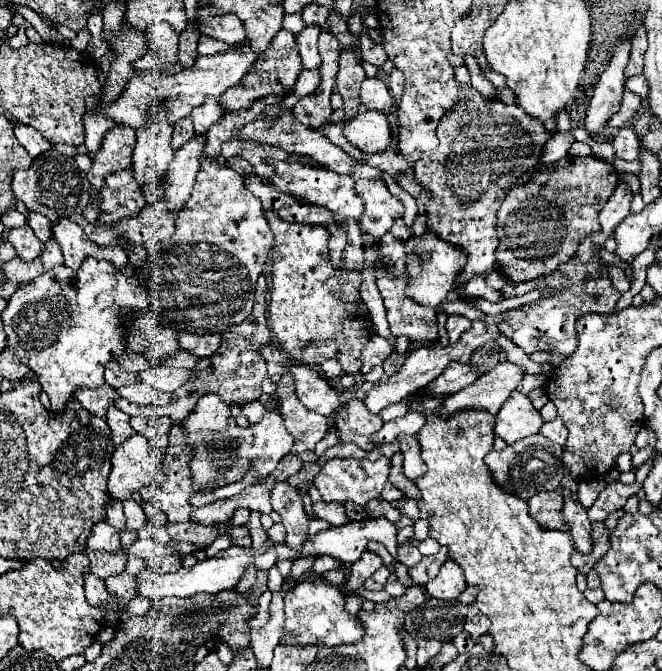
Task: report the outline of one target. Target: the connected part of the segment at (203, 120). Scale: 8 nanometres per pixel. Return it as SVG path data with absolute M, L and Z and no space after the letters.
M208 98L202 106L192 110L192 120L194 120L194 130L196 134L206 134L212 124L216 124L222 116L226 116L228 110L222 108L218 98Z

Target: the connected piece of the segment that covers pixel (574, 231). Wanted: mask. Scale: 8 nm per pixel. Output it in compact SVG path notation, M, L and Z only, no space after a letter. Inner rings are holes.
M566 156L550 168L550 174L538 172L528 184L514 184L498 210L496 264L508 282L534 280L568 262L578 242L600 230L598 214L618 186L616 168L596 156Z

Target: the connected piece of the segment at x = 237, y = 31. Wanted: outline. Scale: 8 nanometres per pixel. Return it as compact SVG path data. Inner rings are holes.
M198 8L198 28L202 34L222 42L242 42L244 26L234 16L214 16L212 8Z

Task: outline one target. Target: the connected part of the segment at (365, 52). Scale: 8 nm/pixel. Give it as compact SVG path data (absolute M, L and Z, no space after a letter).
M364 26L364 36L360 36L360 56L362 56L364 62L368 62L372 66L382 66L388 60L388 56L386 56L386 52L384 52L382 46L376 46L376 44L372 44L368 40L366 30L368 28Z

